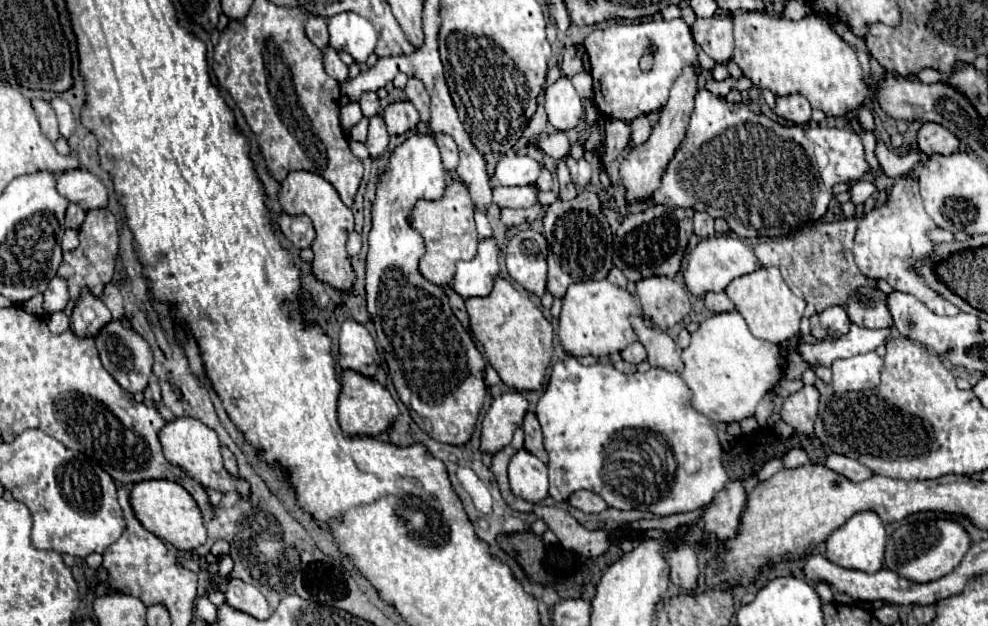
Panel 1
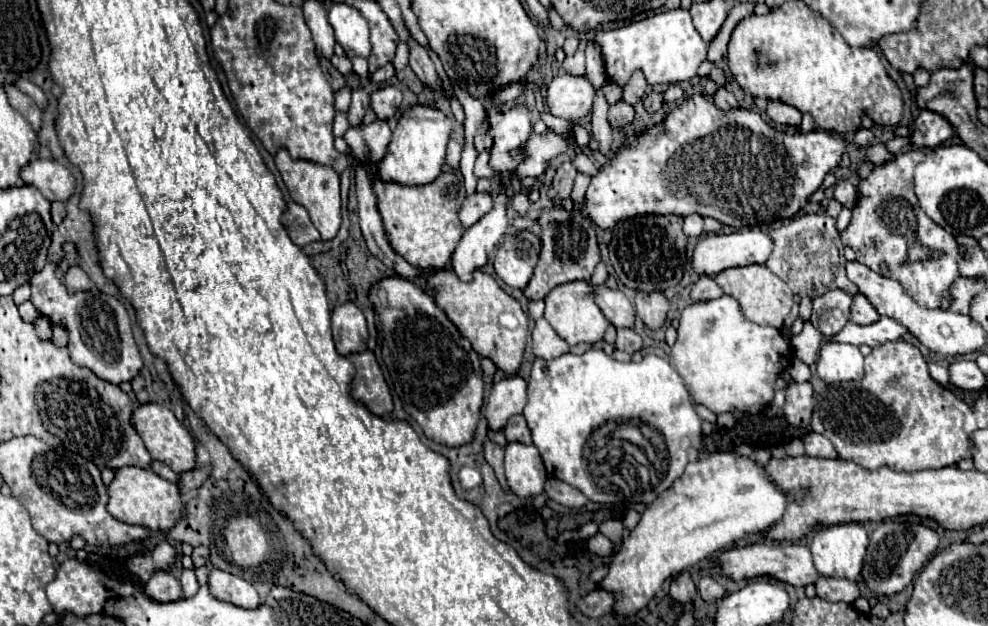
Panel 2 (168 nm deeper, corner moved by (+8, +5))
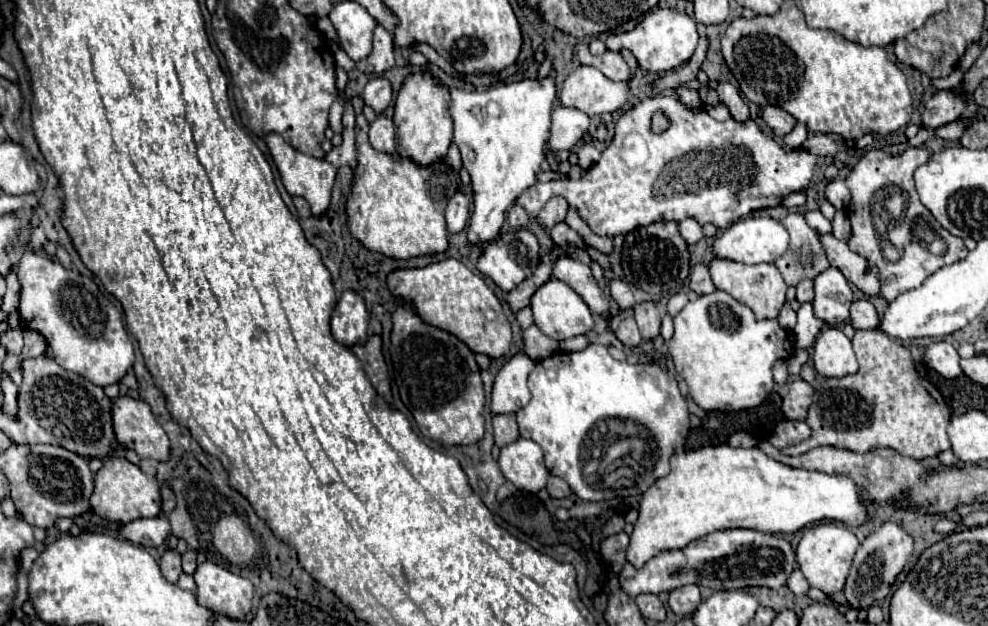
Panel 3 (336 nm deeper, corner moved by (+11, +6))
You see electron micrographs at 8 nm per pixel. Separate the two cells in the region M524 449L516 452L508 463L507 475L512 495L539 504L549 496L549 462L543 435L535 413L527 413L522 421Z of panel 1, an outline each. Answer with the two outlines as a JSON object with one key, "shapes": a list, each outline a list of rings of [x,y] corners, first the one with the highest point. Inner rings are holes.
{"shapes":[[[[530,412],[525,415],[521,428],[524,429],[525,433],[524,449],[540,459],[544,465],[547,465],[549,458],[543,443],[542,430],[535,413]]],[[[521,449],[512,456],[507,475],[512,495],[531,504],[539,504],[549,496],[547,465],[526,449]]]]}

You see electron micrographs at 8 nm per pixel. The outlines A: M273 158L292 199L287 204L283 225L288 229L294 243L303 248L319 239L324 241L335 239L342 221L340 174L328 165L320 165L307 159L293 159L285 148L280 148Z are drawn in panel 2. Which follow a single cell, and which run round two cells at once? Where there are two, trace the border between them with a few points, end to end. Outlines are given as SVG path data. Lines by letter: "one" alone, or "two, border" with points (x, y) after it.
A: two, border (291, 202), (297, 202), (304, 207), (321, 238)

